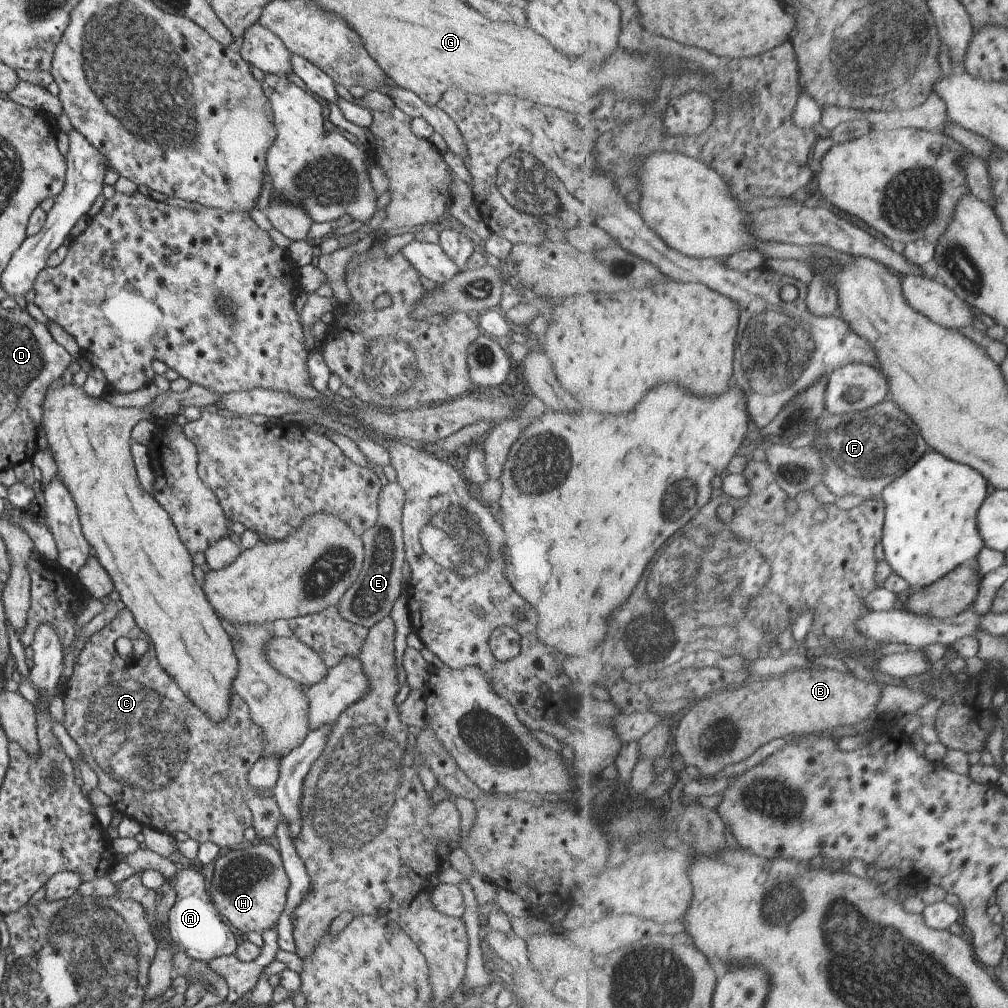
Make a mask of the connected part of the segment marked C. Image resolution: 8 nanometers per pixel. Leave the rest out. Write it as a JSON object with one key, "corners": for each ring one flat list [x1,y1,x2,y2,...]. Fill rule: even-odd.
{"corners":[[125,607,117,612,110,623,100,628,99,631,94,632,83,644,83,648,79,652,77,658,77,665,71,672,71,676,63,687,62,692,64,698,63,703,63,722,62,726,67,734,73,740,73,744,81,750,81,756,84,756,89,768,96,773,97,785,96,787,109,797,111,805,120,813,122,817,129,817,129,820,136,821,139,828,149,827,156,831,167,832,173,834,174,832,184,832,188,838,192,838,195,842,204,843,212,842,219,848,229,848,235,844,244,844,244,830,252,826,252,816,250,810,247,808,246,802,243,801,241,790,246,786,246,774,248,770,254,765,254,762,262,756,264,752,264,740,260,738,262,732,261,727,258,727,250,719,248,706,245,704,235,692,230,695,230,703,228,710,228,717,225,722,214,723,209,720,204,712,201,712,186,696,185,693,174,683,174,680,159,666,156,656,154,655,154,648,148,639,148,636,135,624,132,614],[120,636,129,638,131,642,139,638,147,643,147,650,138,658,129,657,123,668,114,667,111,659,117,655,113,643]]}

